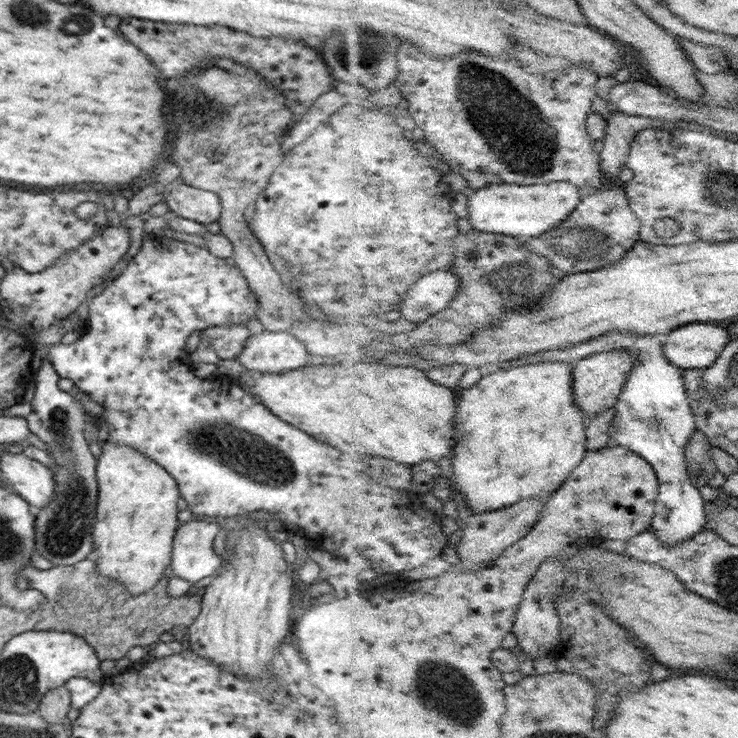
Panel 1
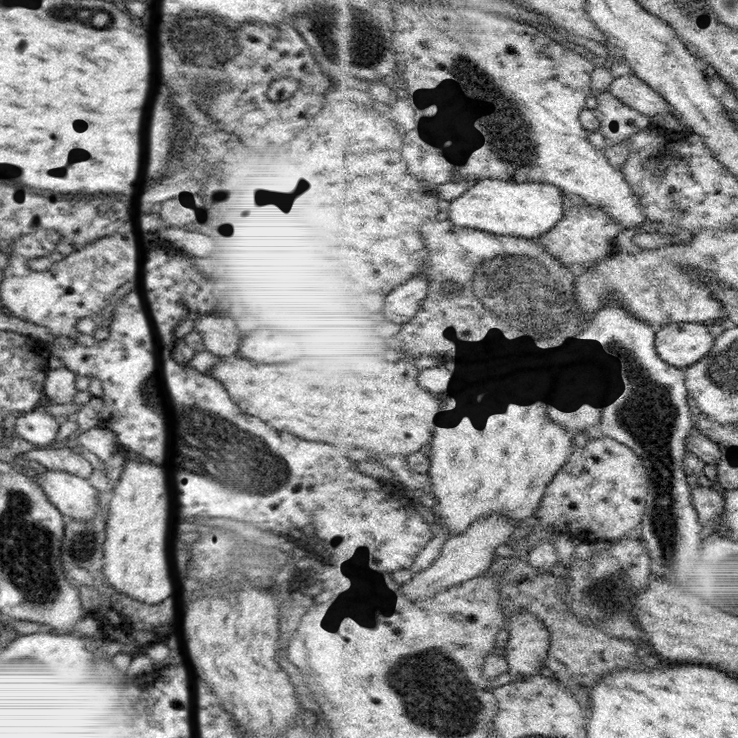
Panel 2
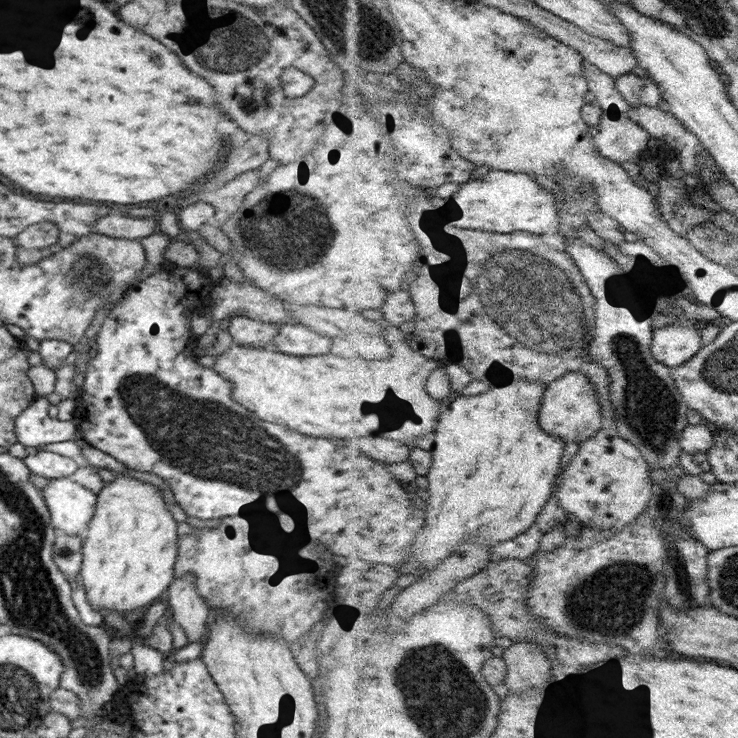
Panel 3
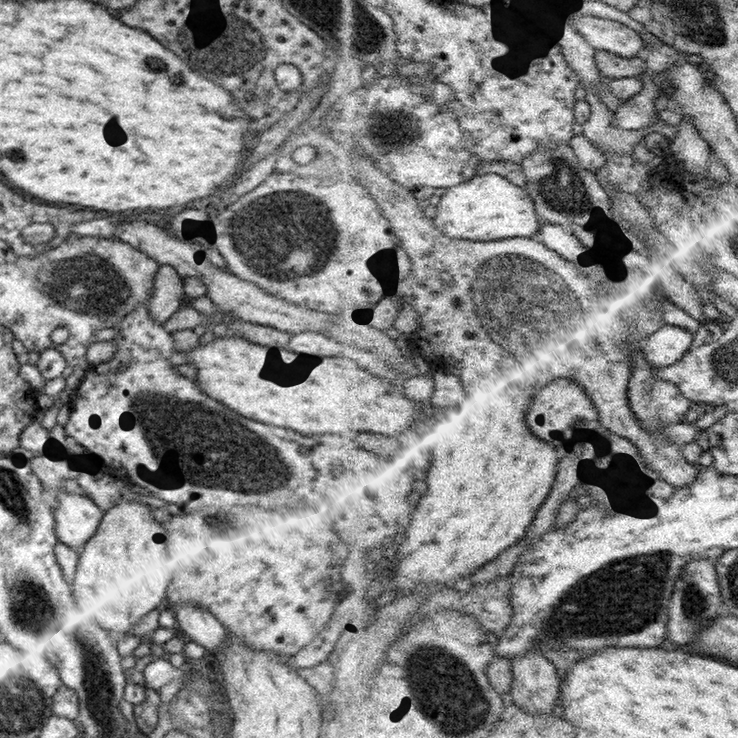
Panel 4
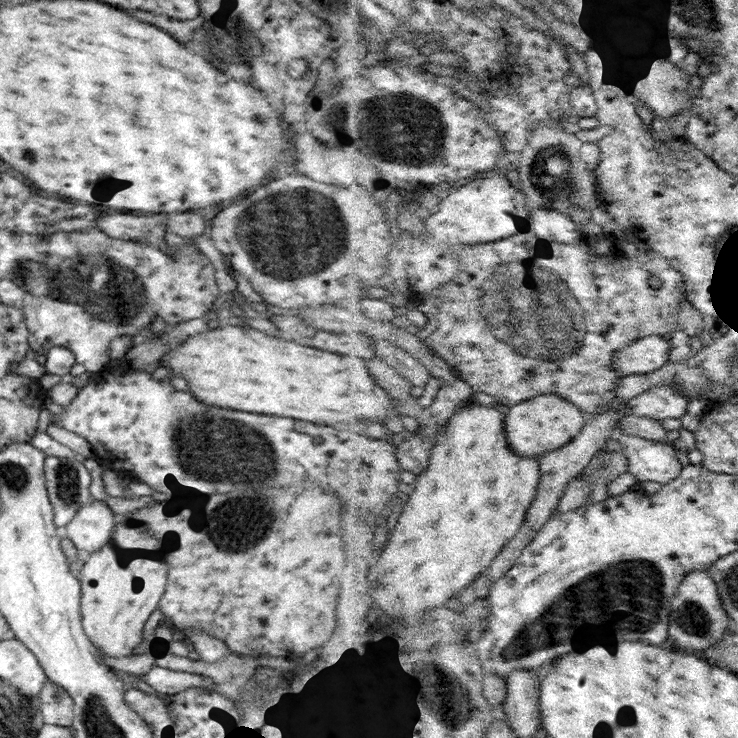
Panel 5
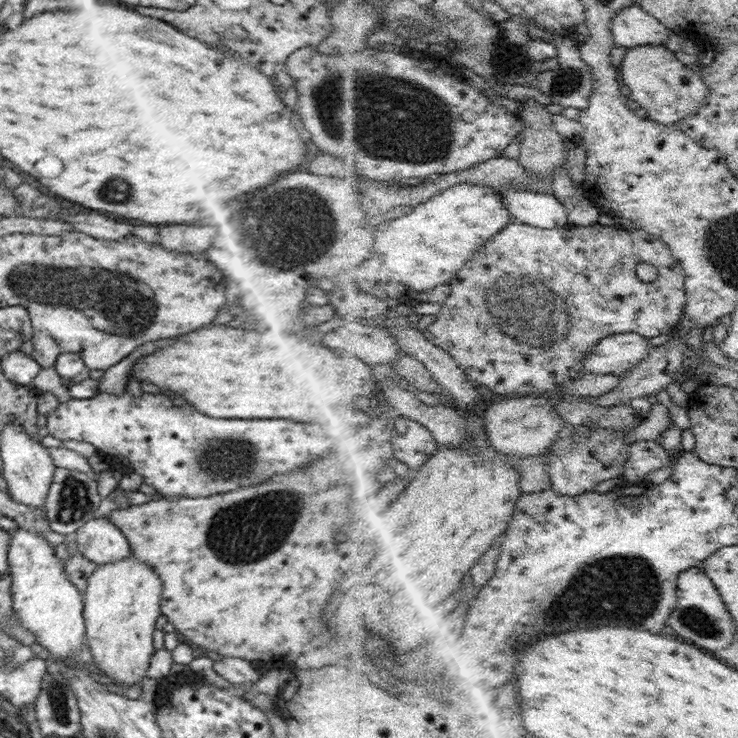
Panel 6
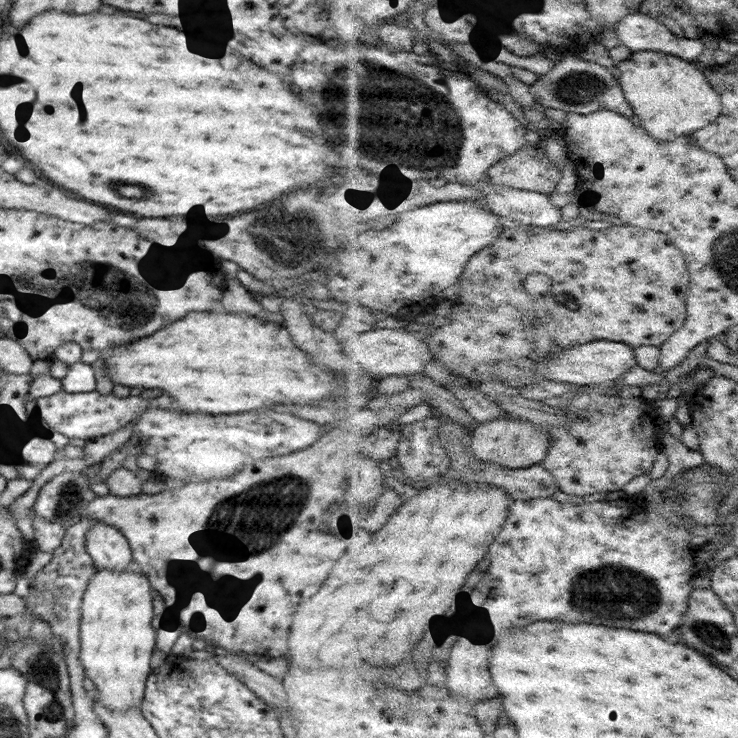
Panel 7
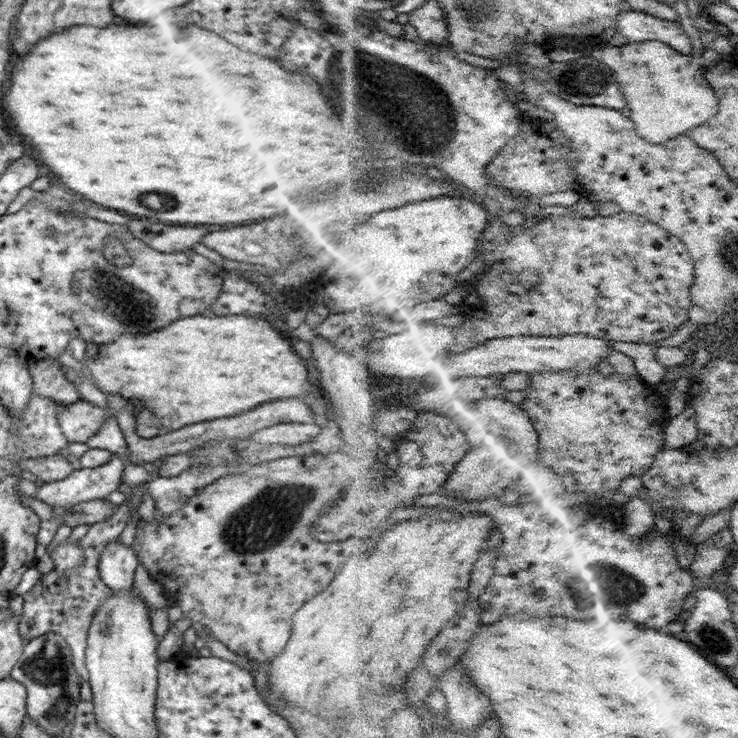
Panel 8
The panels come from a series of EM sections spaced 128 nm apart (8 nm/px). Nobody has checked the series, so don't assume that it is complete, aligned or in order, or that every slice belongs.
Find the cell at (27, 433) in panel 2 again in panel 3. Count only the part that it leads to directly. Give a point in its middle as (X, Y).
(33, 428)

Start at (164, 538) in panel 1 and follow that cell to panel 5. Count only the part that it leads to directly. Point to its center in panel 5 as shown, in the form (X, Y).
(123, 583)

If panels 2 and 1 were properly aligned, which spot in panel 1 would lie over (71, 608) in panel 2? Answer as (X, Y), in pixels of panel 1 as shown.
(56, 608)

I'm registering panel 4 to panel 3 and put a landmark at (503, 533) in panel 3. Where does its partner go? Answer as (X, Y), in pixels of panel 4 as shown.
(509, 530)

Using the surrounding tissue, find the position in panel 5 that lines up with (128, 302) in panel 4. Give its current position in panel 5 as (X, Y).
(134, 299)

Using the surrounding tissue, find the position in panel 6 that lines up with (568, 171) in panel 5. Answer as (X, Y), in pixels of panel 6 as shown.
(564, 164)

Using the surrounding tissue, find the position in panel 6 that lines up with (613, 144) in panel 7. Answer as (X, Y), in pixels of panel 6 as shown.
(609, 137)

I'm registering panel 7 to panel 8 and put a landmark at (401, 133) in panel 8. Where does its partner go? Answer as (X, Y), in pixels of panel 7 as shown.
(405, 139)

